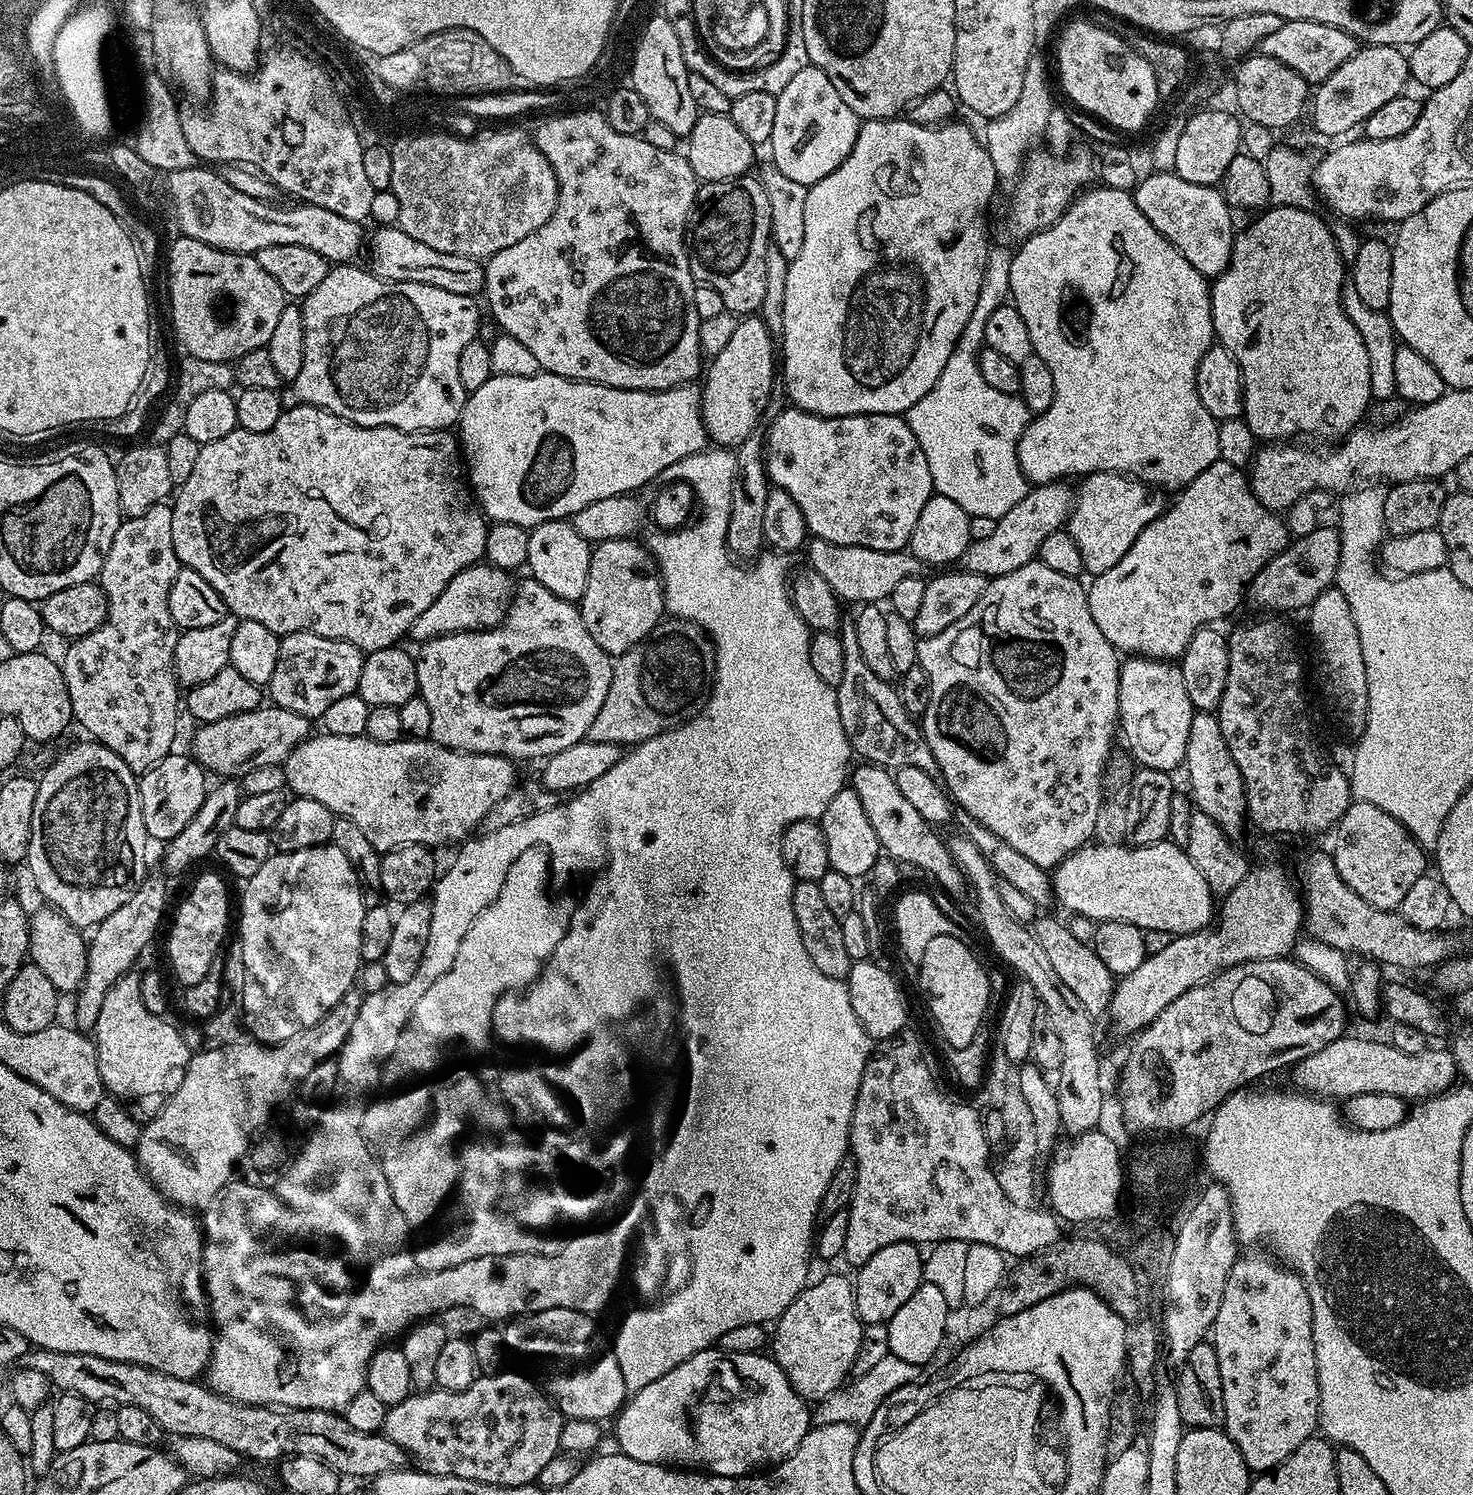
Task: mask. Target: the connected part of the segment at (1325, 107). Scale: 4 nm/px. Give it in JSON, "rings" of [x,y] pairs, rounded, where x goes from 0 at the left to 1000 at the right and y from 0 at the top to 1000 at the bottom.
{"rings":[[[929,29],[924,31],[914,41],[911,41],[903,52],[893,57],[889,67],[891,83],[899,91],[914,92],[914,88],[917,86],[923,86],[926,80],[933,76],[933,74],[944,68],[944,66],[951,64],[955,56],[957,56],[956,39],[948,30]]]}

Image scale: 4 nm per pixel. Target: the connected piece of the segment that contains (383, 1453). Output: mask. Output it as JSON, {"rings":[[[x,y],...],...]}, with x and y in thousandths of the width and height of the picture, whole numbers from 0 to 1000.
{"rings":[[[22,901],[12,911],[13,914],[20,916],[29,916],[35,926],[36,929],[41,931],[50,931],[56,935],[67,938],[67,936],[77,936],[77,940],[96,940],[99,946],[105,948],[105,951],[115,961],[134,961],[143,962],[145,965],[151,965],[151,967],[156,967],[162,974],[171,977],[185,977],[189,978],[193,974],[207,974],[216,975],[231,985],[232,988],[248,987],[252,989],[259,987],[263,985],[270,985],[278,979],[277,972],[263,963],[260,959],[252,958],[246,959],[246,957],[240,957],[238,951],[230,944],[221,943],[208,943],[207,942],[185,942],[179,939],[161,939],[153,934],[149,934],[147,931],[133,923],[124,923],[114,919],[110,919],[106,915],[97,915],[93,912],[80,911],[67,908],[64,906],[45,906],[39,903],[31,903]]]}

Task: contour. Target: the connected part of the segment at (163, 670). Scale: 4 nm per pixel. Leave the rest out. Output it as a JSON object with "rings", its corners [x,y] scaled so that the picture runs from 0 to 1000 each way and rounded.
{"rings":[[[113,336],[102,338],[102,341],[99,341],[99,344],[94,344],[93,345],[82,347],[80,355],[77,357],[77,363],[75,363],[75,368],[72,371],[71,378],[67,386],[68,394],[70,395],[73,401],[73,413],[61,424],[51,426],[47,430],[49,431],[43,436],[43,441],[42,441],[43,456],[45,456],[45,462],[48,464],[48,472],[49,473],[51,484],[52,485],[54,484],[62,492],[60,493],[64,497],[71,498],[75,502],[77,502],[77,504],[80,504],[80,507],[83,507],[83,510],[86,510],[86,512],[88,512],[91,515],[104,514],[105,511],[110,510],[110,507],[117,505],[118,503],[117,497],[119,495],[119,476],[122,474],[123,476],[124,474],[124,463],[122,463],[123,461],[121,460],[119,446],[118,445],[118,435],[119,434],[122,423],[119,419],[118,413],[115,411],[114,395],[117,391],[117,387],[122,383],[123,379],[122,374],[119,372],[119,369],[118,368],[117,341]]]}

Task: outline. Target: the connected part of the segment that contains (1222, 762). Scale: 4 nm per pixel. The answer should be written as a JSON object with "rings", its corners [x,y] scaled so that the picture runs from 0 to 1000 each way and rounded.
{"rings":[[[810,476],[808,480],[808,494],[805,496],[805,507],[803,513],[807,514],[807,524],[810,538],[816,544],[821,544],[831,557],[839,563],[845,557],[847,548],[847,537],[843,518],[835,499],[832,499],[832,491],[830,491],[828,480],[826,476]]]}

